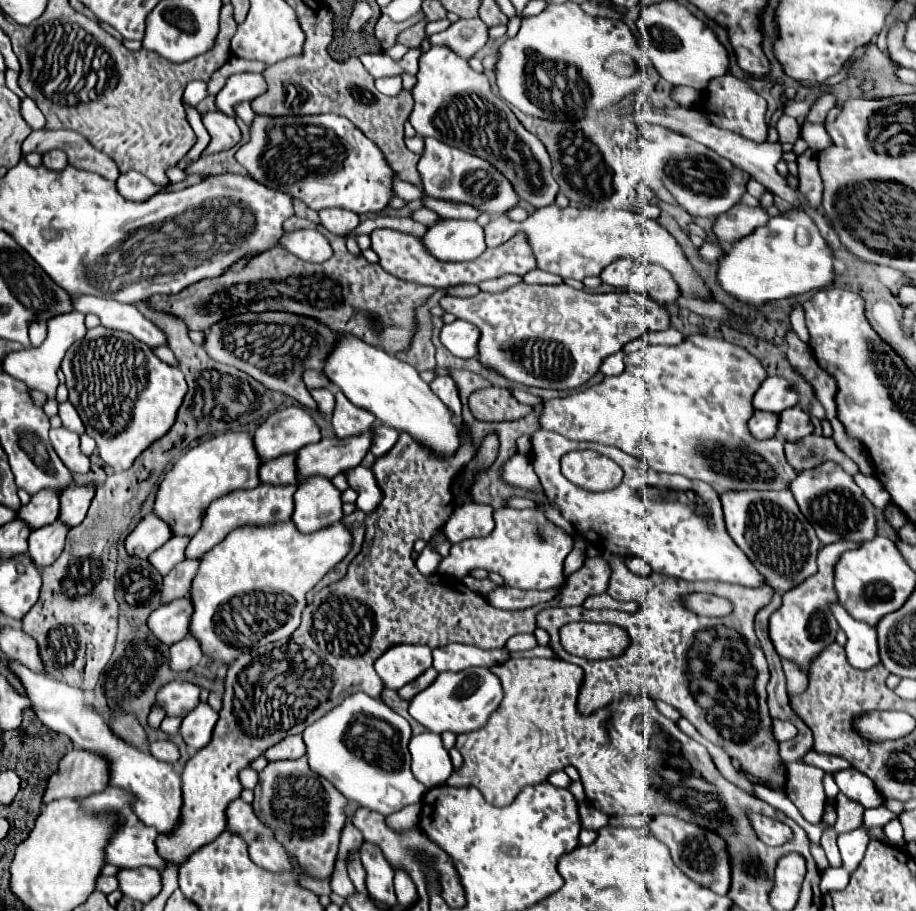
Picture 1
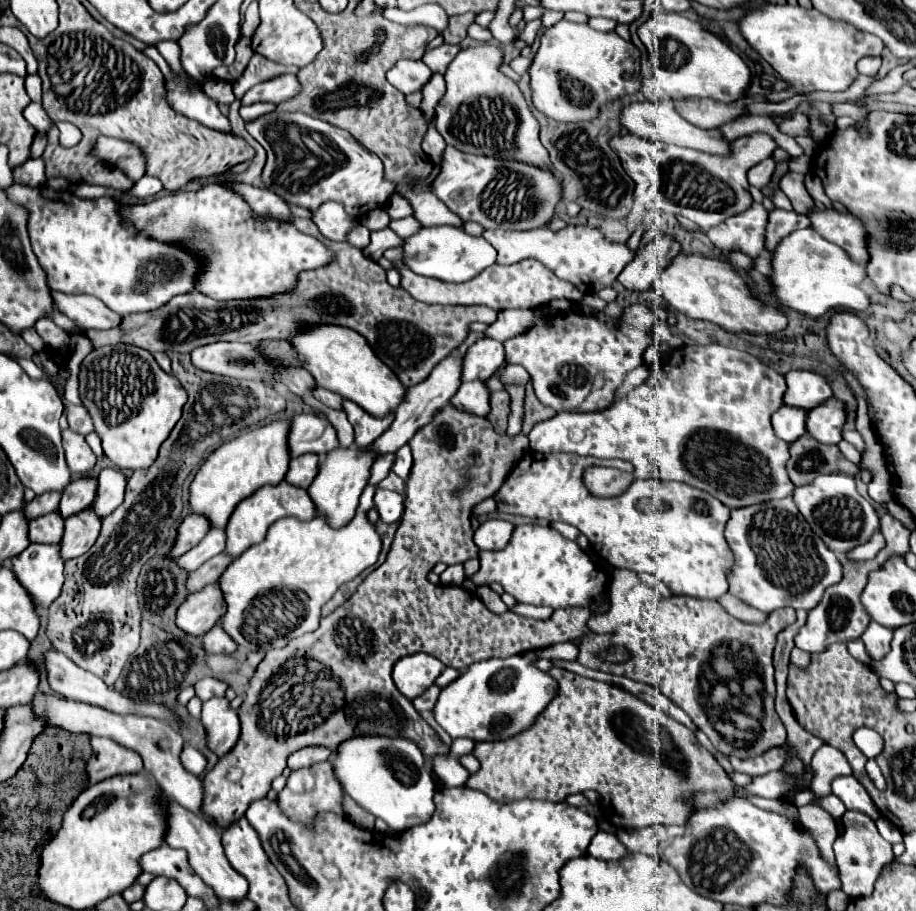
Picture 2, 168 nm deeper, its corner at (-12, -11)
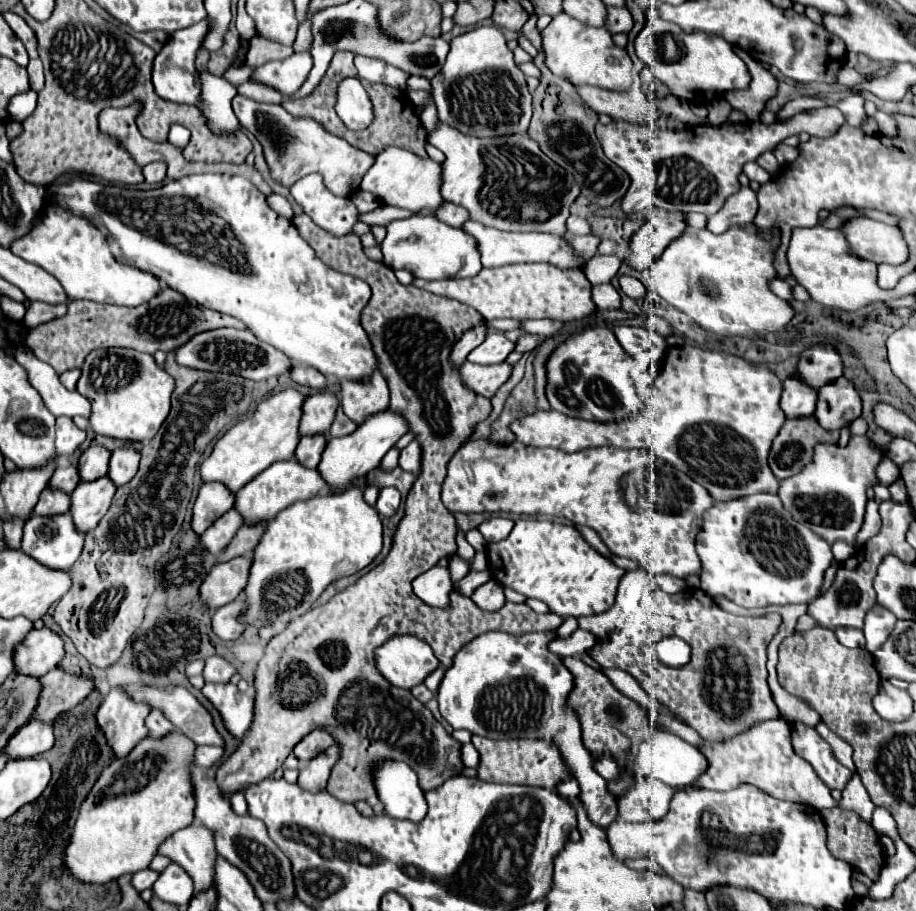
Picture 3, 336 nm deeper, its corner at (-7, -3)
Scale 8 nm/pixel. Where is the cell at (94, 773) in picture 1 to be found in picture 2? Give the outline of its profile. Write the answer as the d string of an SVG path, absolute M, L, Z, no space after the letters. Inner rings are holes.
M93 737L91 747L93 755L87 761L87 787L83 789L89 789L111 775L135 775L143 769L143 761L135 751L121 747L111 739Z

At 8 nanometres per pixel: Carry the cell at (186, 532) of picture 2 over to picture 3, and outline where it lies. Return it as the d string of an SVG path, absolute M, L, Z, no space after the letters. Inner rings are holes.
M204 483L194 503L192 529L202 535L220 515L234 507L234 493L222 483Z

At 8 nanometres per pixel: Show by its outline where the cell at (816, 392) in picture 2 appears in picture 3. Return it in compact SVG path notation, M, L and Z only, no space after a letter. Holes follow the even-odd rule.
M818 343L802 353L796 373L808 385L820 389L842 375L842 357L834 345Z

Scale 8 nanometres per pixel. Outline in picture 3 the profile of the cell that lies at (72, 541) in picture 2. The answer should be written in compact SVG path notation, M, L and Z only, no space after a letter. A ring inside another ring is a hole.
M108 475L90 483L80 483L74 489L74 493L70 495L72 497L70 513L78 531L88 533L98 525L98 521L110 509L110 501L114 493L116 493L114 481Z

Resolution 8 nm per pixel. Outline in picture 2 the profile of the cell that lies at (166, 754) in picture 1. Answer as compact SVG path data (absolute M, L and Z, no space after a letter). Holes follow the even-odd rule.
M183 747L183 755L181 755L181 763L183 767L187 767L187 771L191 771L193 775L201 775L201 771L205 769L207 761L205 757L195 749L195 747Z

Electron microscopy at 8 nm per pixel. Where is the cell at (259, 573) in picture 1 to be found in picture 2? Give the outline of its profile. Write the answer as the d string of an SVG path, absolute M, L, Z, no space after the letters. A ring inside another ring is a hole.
M367 485L363 489L355 519L341 529L331 529L321 517L315 517L311 521L299 519L275 521L267 529L263 543L249 547L223 571L217 583L227 603L227 611L219 619L219 625L223 627L223 631L227 631L227 635L231 635L231 639L239 647L251 651L255 649L269 651L271 647L283 649L291 639L315 631L319 627L321 607L335 595L335 591L377 561L381 551L381 537L367 519L367 511L373 507L373 493L375 493L373 485Z

